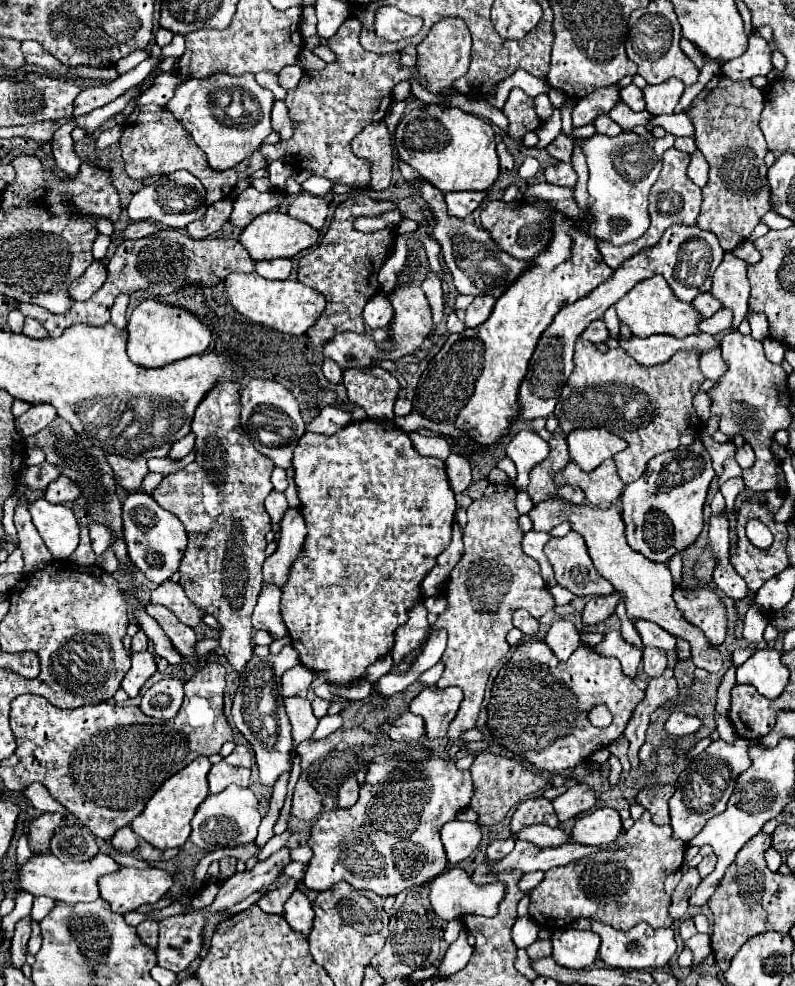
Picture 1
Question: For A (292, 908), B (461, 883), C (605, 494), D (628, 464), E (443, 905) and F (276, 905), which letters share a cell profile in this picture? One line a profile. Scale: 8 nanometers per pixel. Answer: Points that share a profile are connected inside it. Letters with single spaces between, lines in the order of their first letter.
A
B E
C
D
F

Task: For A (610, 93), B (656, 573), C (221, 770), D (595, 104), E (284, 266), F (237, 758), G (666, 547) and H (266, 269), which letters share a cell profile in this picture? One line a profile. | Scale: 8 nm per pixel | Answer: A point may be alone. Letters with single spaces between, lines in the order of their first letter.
A D
B
C
E H
F
G

